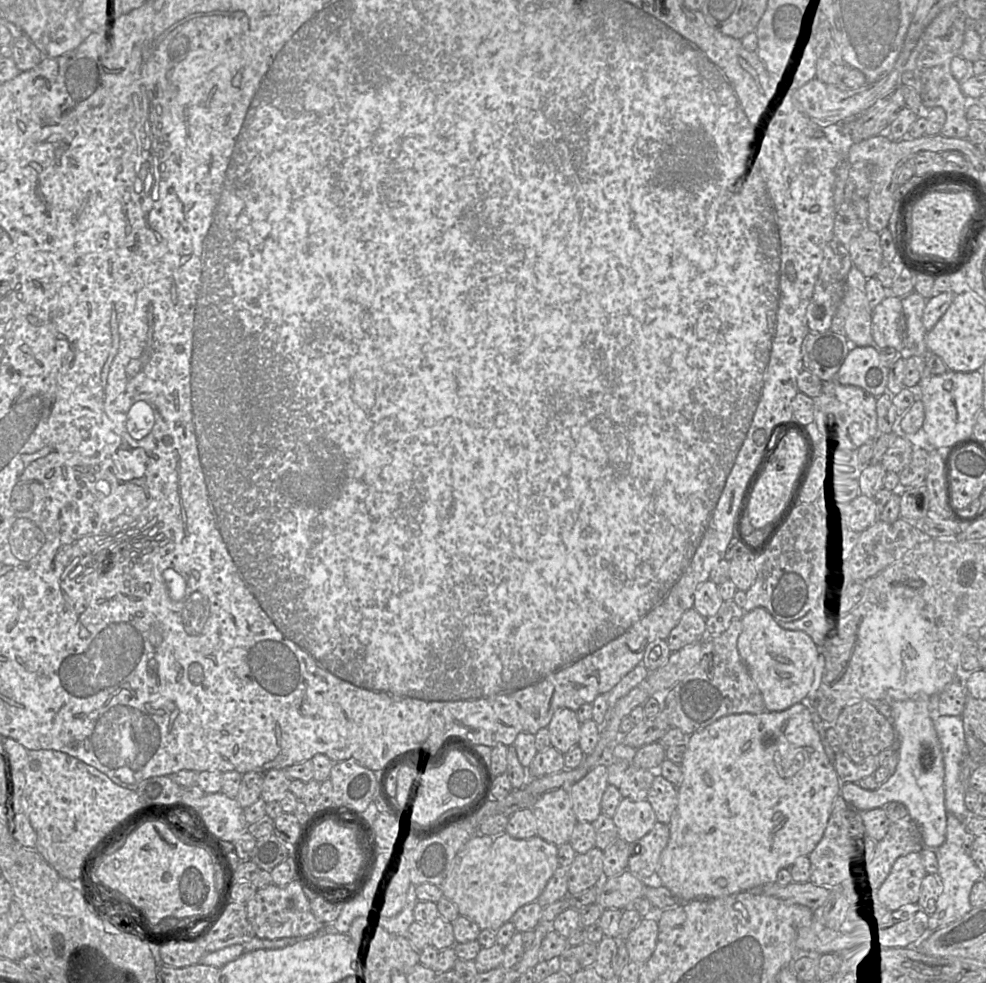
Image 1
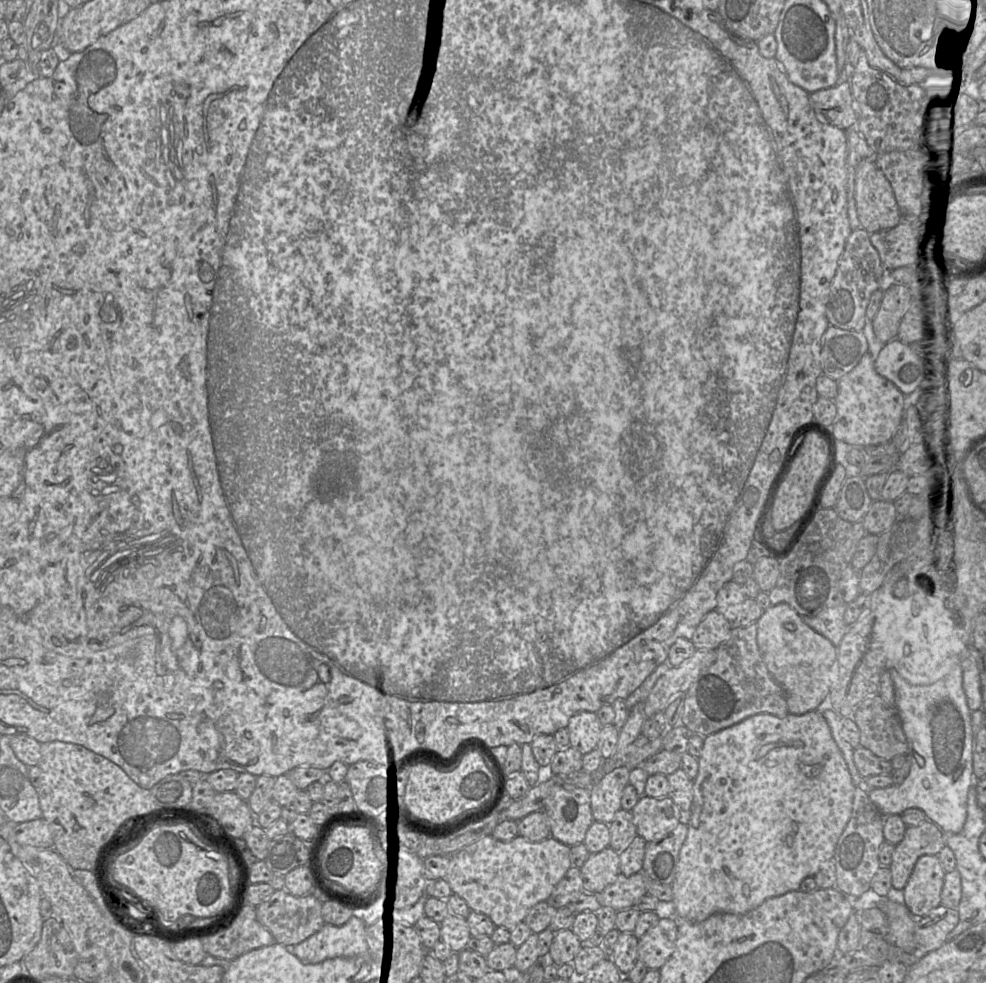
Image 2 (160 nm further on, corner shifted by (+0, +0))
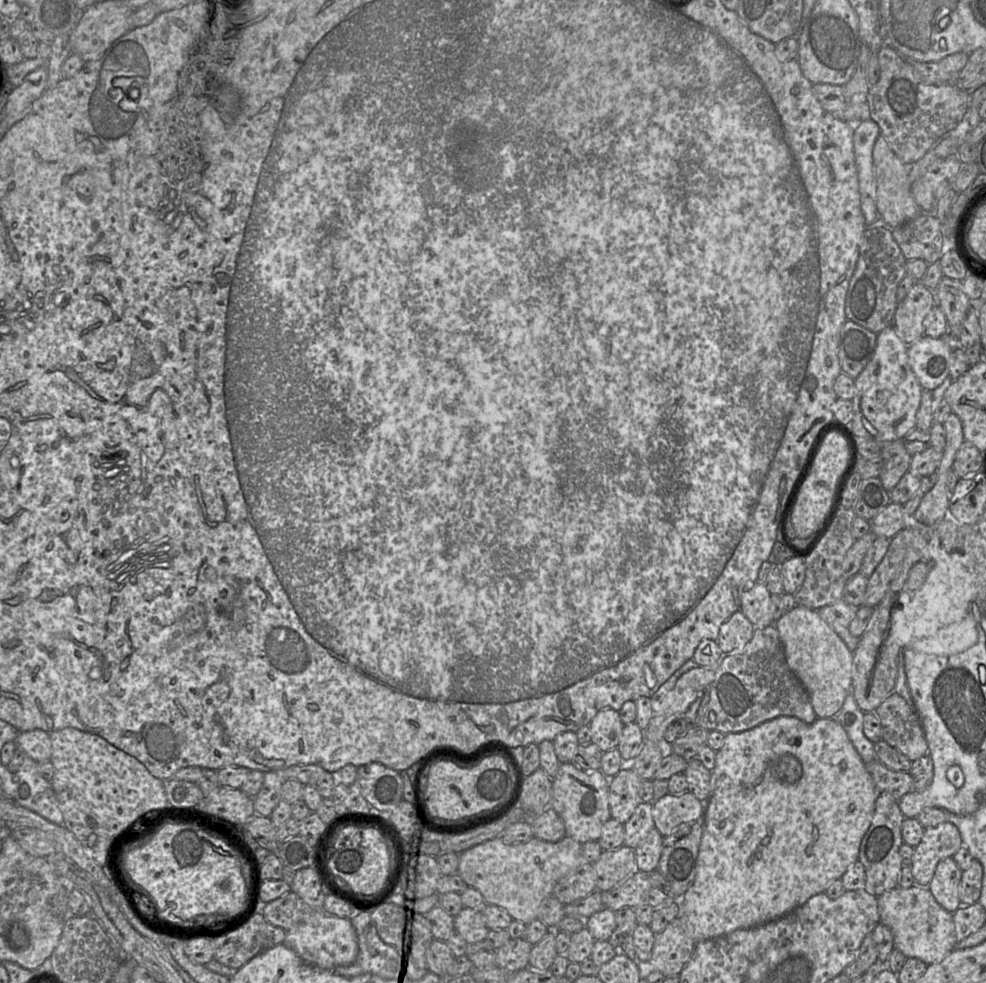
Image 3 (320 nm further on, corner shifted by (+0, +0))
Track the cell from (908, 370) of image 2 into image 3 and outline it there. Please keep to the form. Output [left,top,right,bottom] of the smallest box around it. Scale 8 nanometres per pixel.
[908,335,951,390]

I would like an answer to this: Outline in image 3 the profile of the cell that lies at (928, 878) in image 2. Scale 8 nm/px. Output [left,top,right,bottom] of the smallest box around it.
[927,857,962,913]

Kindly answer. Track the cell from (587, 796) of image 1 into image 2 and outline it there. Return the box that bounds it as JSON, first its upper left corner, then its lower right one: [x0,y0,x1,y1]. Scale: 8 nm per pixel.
[590,767,631,824]

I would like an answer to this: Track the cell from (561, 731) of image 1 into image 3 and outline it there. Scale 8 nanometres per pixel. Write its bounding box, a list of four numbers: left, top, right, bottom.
[589,709,624,752]

